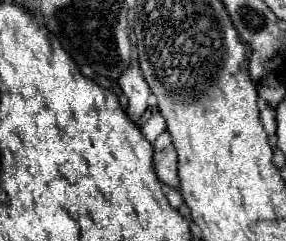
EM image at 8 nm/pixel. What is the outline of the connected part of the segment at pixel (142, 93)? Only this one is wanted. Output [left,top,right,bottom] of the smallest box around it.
[119,63,151,123]

